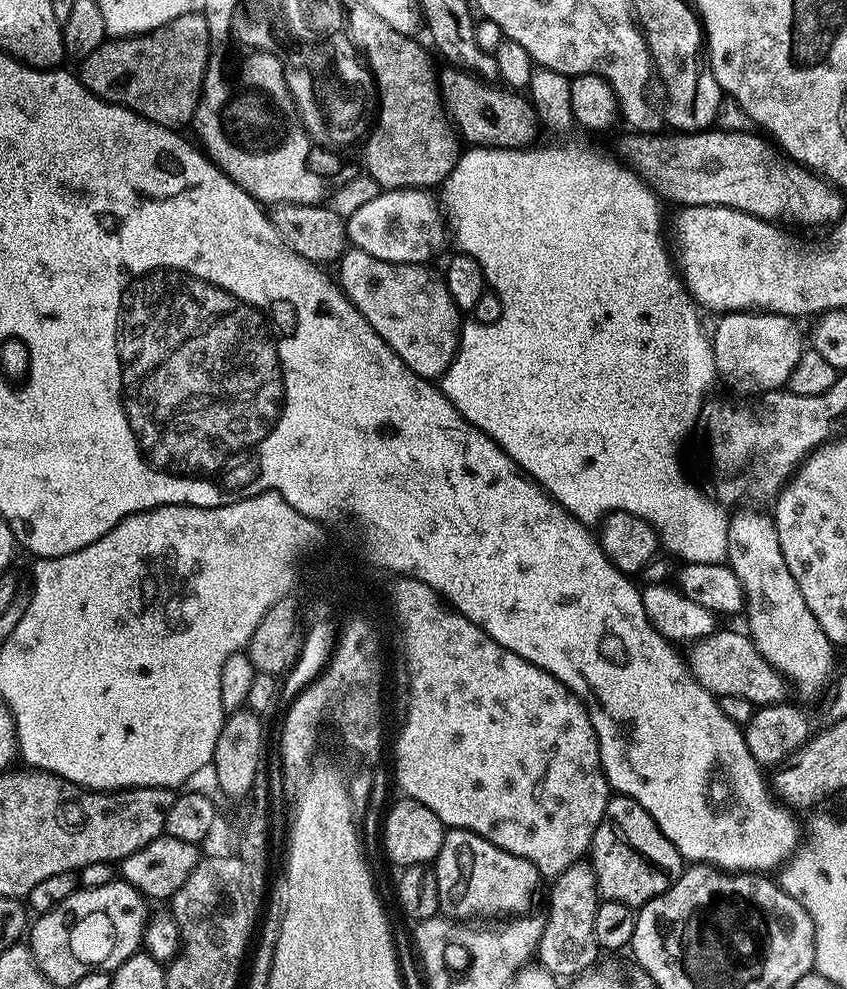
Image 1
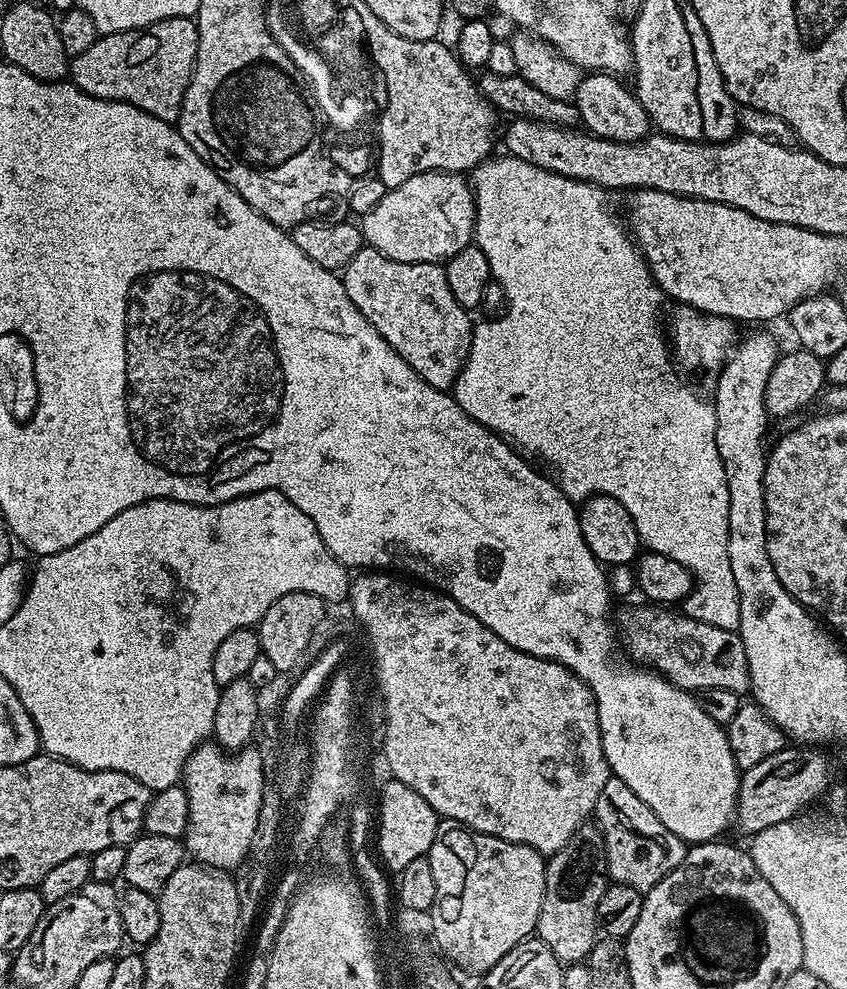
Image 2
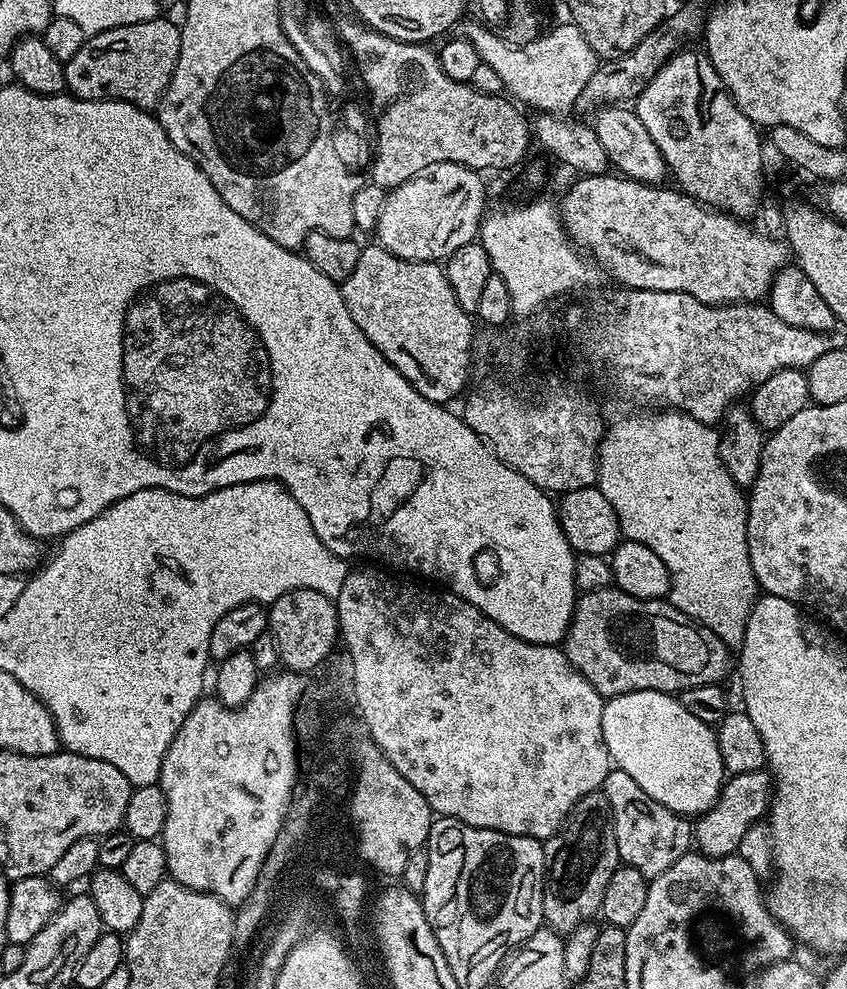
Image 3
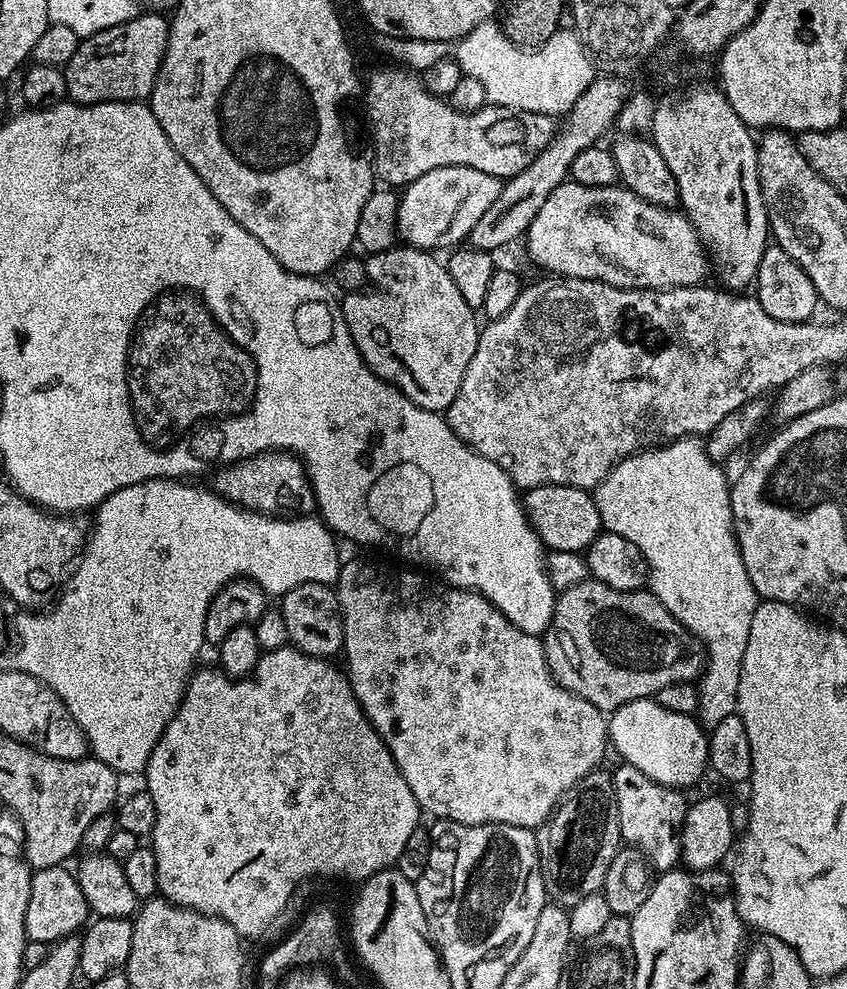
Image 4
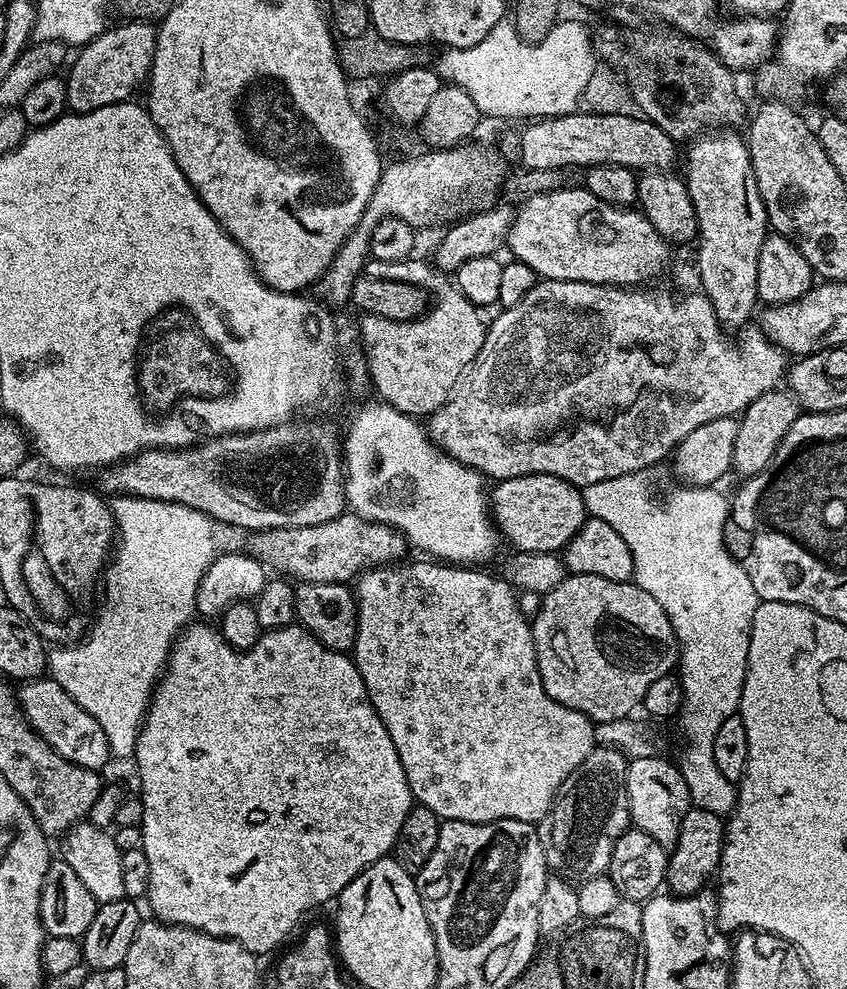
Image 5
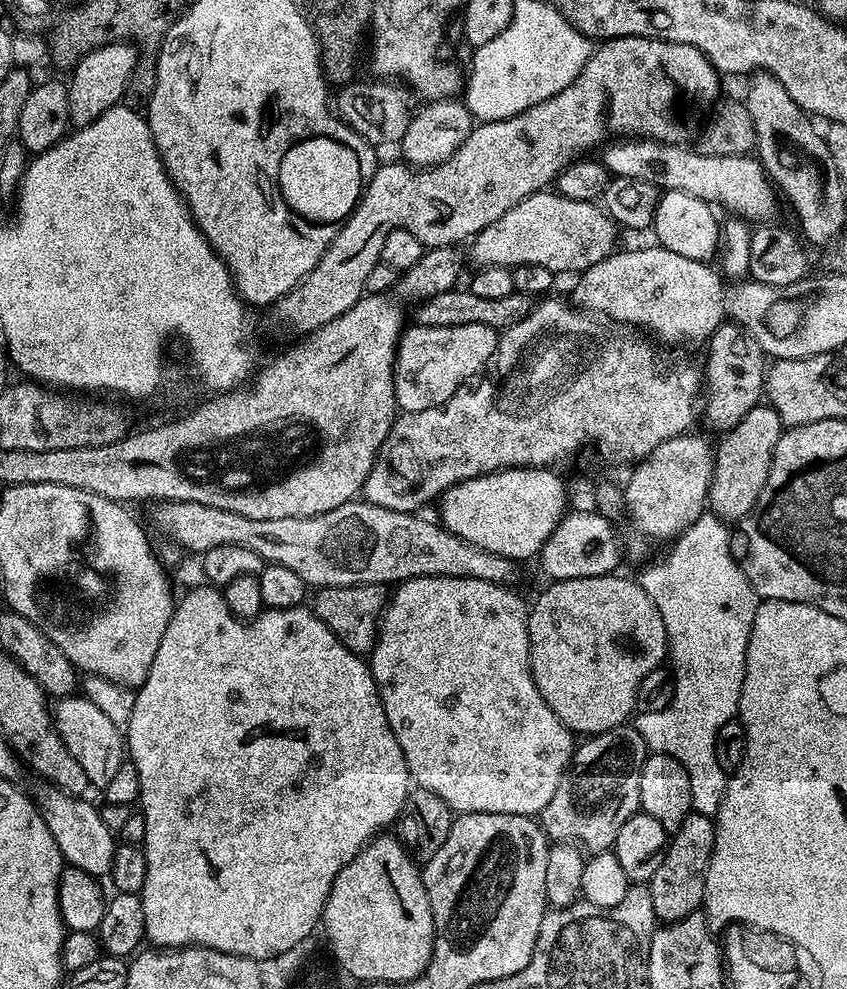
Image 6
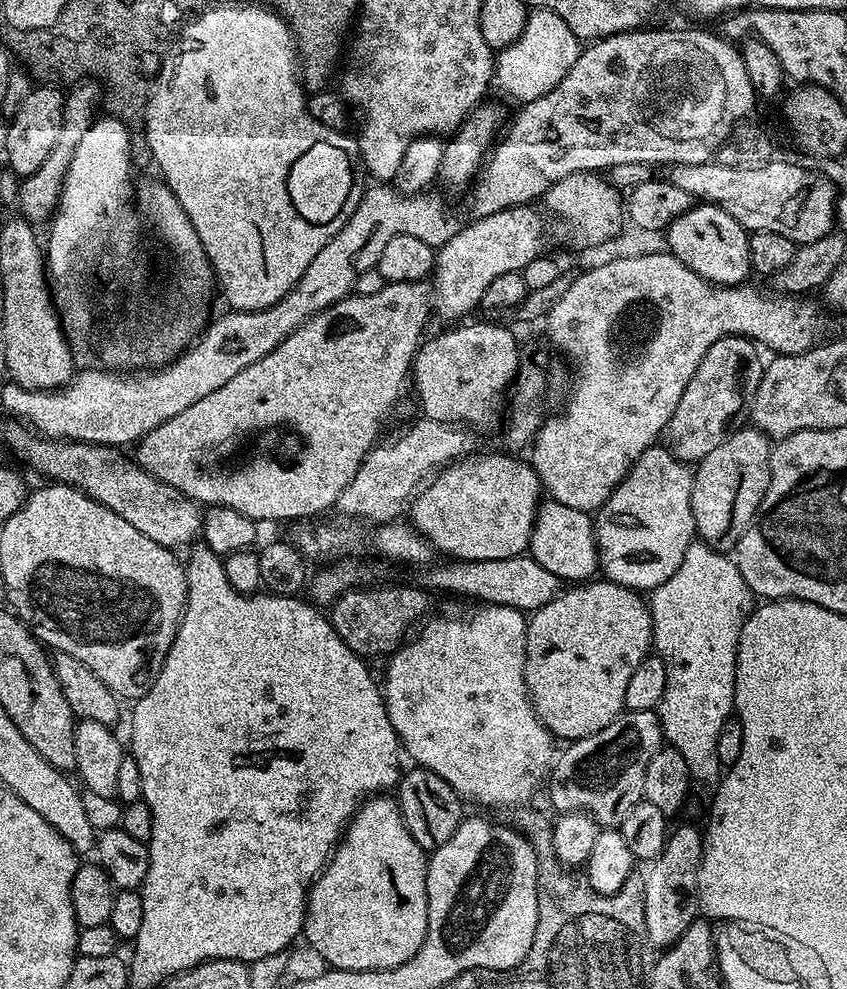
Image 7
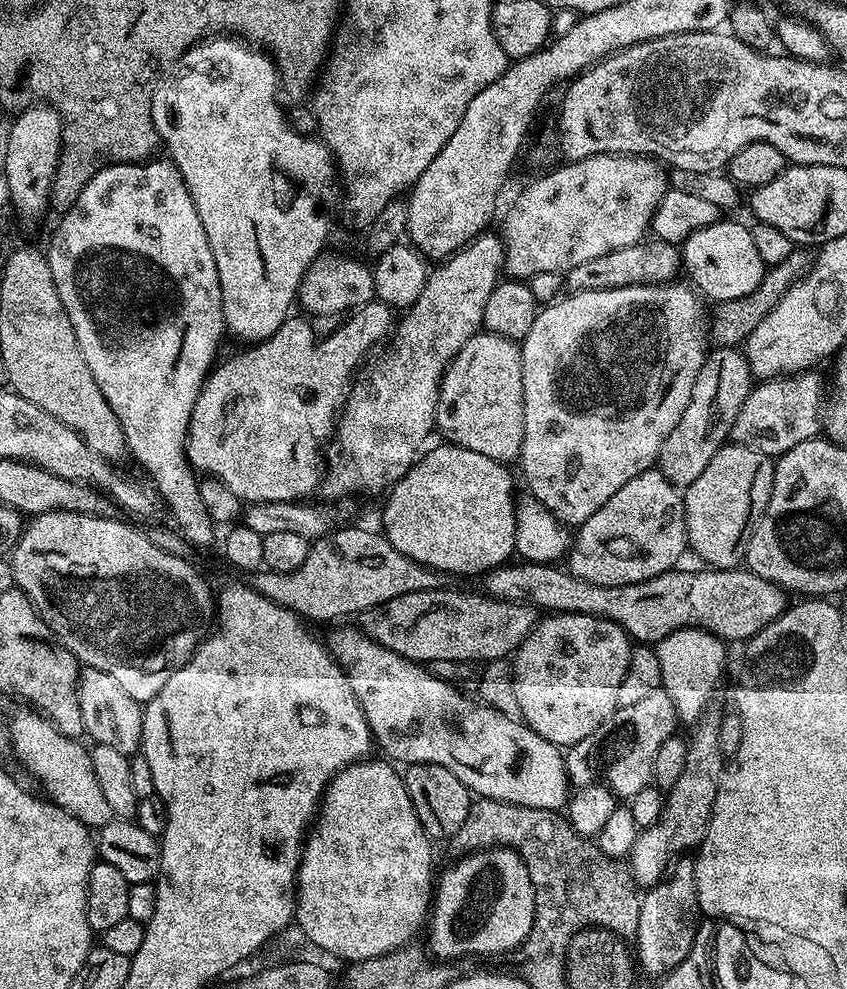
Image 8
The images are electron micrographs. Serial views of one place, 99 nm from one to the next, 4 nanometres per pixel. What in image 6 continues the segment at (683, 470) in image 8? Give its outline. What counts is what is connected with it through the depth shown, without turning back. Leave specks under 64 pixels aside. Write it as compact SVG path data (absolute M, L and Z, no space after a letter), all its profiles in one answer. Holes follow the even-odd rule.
M731 322L716 327L708 337L706 347L708 362L702 366L702 380L706 385L706 395L702 400L702 420L716 434L723 434L738 426L748 411L761 403L766 379L766 357L756 339L739 324Z

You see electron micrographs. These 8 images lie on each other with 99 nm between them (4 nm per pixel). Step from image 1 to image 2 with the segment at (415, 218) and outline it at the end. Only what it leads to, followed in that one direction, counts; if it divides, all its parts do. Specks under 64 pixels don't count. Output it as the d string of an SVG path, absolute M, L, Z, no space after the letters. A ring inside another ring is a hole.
M423 172L422 174L415 175L413 178L407 179L401 186L389 189L381 202L378 202L378 206L363 217L360 229L364 235L365 243L369 247L378 249L380 253L386 254L388 258L392 258L394 261L410 262L411 264L442 264L447 262L454 254L458 254L458 251L464 249L465 246L473 241L475 235L475 193L472 191L469 181L459 173Z

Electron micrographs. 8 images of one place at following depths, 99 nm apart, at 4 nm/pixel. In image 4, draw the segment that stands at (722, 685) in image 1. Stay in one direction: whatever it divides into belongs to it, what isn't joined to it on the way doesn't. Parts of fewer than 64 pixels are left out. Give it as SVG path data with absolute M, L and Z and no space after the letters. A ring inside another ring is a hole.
M591 578L584 580L578 586L570 586L565 592L557 595L552 621L550 622L550 626L545 630L542 639L546 662L550 666L552 676L555 680L578 698L586 698L586 702L598 706L598 710L605 714L611 714L616 709L626 706L626 702L655 697L656 692L662 690L662 686L670 686L674 682L699 681L706 663L704 645L695 636L691 636L688 633L686 626L682 626L682 622L678 622L678 618L674 618L674 614L670 614L670 610L666 610L666 606L662 606L662 602L658 602L658 598L653 596L651 591L627 592L626 590L614 590L614 586L606 586L602 582Z

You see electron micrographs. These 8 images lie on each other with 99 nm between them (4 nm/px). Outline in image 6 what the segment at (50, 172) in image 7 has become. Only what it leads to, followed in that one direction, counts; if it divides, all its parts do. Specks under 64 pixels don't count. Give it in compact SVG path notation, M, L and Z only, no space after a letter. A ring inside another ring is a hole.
M128 42L103 44L81 56L71 69L72 80L67 81L69 121L73 125L83 126L94 122L106 110L117 107L123 101L120 99L123 98L128 84L130 88L133 83L137 63L137 49Z

